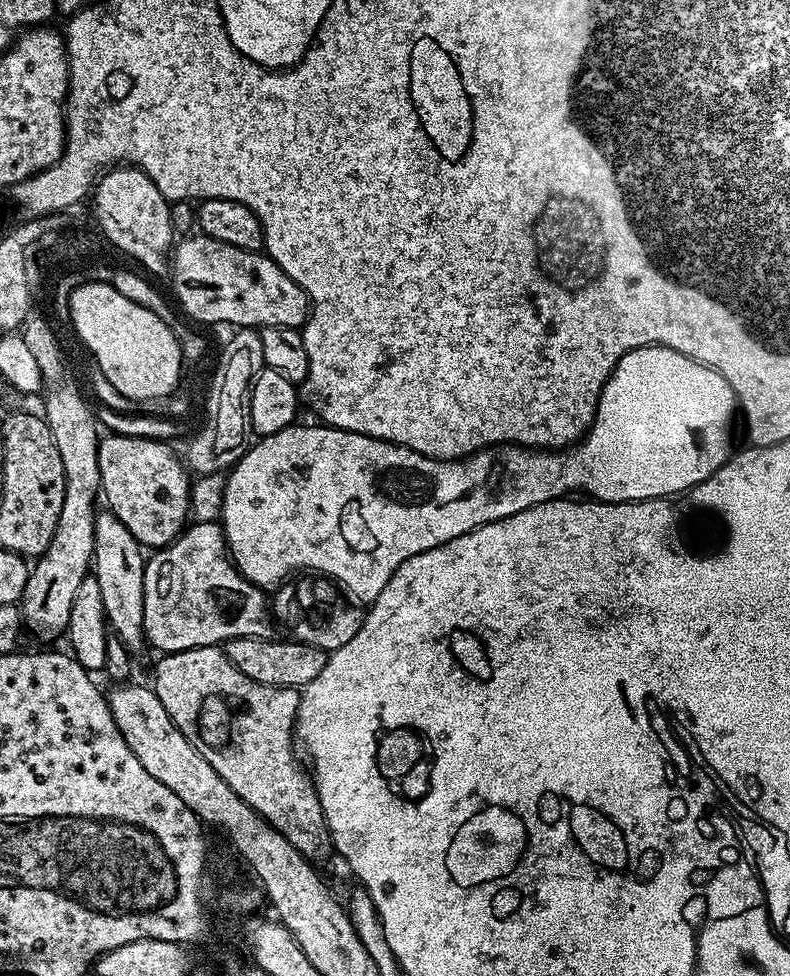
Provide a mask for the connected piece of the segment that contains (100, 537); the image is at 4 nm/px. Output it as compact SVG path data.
M100 510L94 522L94 575L102 590L102 604L108 615L111 631L125 644L129 652L139 654L146 648L144 635L144 565L145 549L126 530L126 526L111 510Z

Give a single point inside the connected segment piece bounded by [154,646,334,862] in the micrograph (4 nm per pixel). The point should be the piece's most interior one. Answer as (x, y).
(245, 729)

